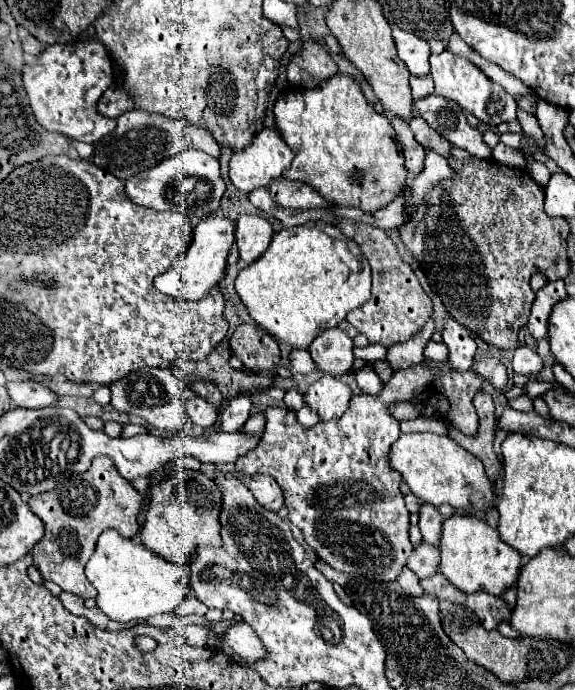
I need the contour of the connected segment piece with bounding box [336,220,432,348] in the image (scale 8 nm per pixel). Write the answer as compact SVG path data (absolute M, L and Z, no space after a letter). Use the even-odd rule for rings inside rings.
M338 220L336 226L342 228L344 236L358 242L362 254L368 258L372 268L372 296L366 304L348 312L346 320L352 326L356 326L358 332L370 340L370 344L382 344L390 348L398 342L412 338L432 314L432 302L422 290L412 268L400 258L394 242L388 238L384 230L364 222L352 222L352 220Z

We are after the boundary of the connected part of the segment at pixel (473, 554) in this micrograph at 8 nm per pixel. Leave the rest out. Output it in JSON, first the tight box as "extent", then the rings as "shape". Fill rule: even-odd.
{"extent":[438,514,522,596],"shape":[[[456,514],[444,518],[438,548],[440,572],[462,592],[488,592],[494,596],[502,596],[518,580],[518,572],[522,566],[520,554],[500,538],[496,528],[490,528],[476,516]]]}

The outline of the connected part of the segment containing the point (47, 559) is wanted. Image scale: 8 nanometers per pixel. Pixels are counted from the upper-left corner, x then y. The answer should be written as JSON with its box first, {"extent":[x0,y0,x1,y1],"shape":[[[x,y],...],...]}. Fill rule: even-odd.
{"extent":[30,456,144,598],"shape":[[[108,456],[94,458],[92,466],[60,482],[56,488],[30,496],[30,510],[44,522],[44,536],[34,544],[34,566],[42,572],[44,580],[52,580],[62,590],[80,598],[94,598],[94,588],[84,576],[84,564],[94,552],[94,544],[104,528],[116,528],[124,536],[138,534],[136,516],[144,504],[144,494],[126,480]]]}

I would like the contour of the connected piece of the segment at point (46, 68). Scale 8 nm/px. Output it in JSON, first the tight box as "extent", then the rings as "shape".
{"extent":[20,36,116,144],"shape":[[[96,36],[68,44],[44,46],[34,62],[24,64],[20,76],[34,118],[44,130],[94,144],[116,128],[114,118],[106,118],[96,110],[98,100],[114,80],[108,52]]]}

